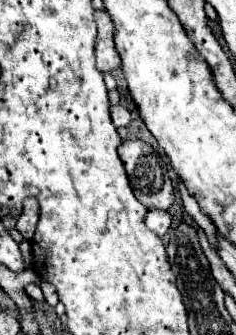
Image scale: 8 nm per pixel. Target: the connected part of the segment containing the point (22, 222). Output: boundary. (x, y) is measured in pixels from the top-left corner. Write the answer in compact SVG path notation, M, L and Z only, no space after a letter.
M27 198L23 202L23 212L17 218L17 230L23 234L25 240L31 240L35 234L35 226L39 220L39 204L35 198Z

